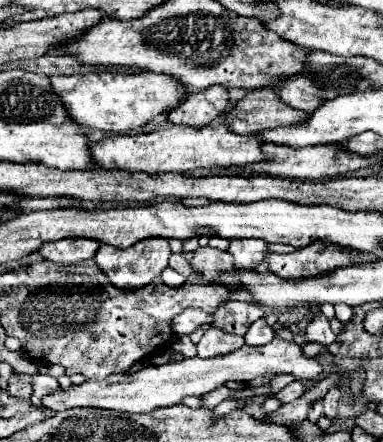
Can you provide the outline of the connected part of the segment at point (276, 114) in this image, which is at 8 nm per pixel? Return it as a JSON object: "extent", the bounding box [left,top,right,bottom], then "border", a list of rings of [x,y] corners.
{"extent":[223,88,303,134],"border":[[[267,88],[267,98],[249,92],[245,98],[237,100],[229,112],[223,114],[223,120],[231,132],[251,134],[263,128],[279,128],[283,124],[303,120],[303,112],[283,104],[279,96]]]}

